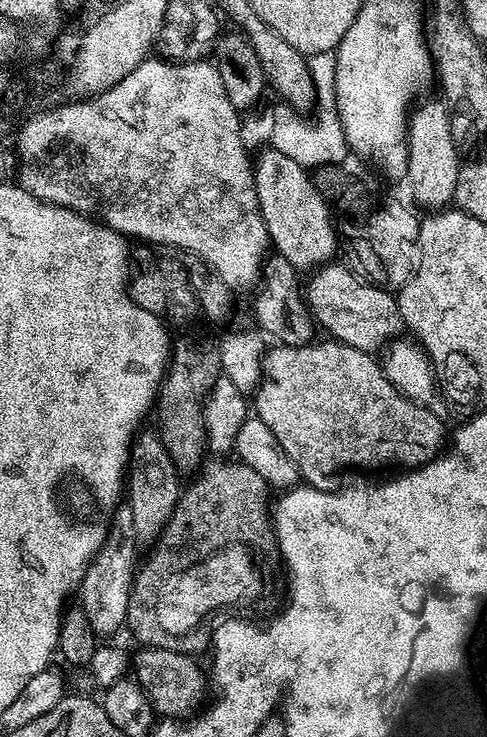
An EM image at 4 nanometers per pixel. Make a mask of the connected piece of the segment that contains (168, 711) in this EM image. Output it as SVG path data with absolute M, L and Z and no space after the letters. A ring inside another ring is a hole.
M141 647L136 657L132 656L130 668L137 684L143 688L153 709L164 718L192 718L205 703L204 691L210 684L206 672L195 664L191 655L172 649ZM200 704L200 705L199 705ZM197 707L197 708L196 708ZM161 712L161 713L160 713Z

